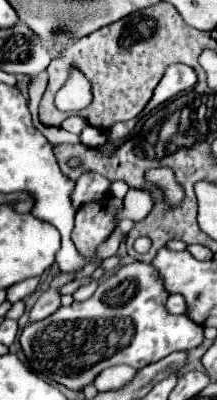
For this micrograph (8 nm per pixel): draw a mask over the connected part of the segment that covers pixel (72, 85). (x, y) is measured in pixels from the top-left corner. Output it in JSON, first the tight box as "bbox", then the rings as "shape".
{"bbox":[56,72,92,114],"shape":[[[72,72],[68,82],[56,94],[56,106],[62,112],[70,112],[70,114],[86,108],[90,104],[90,100],[92,100],[90,82],[80,72]]]}

